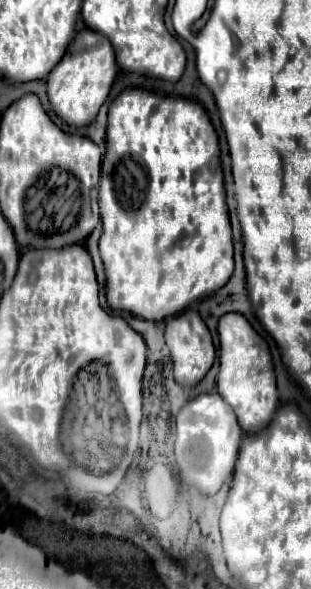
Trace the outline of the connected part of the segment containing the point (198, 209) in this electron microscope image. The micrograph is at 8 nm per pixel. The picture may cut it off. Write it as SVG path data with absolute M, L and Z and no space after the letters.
M125 89L109 107L107 153L101 165L101 173L103 173L103 179L99 187L99 209L101 209L103 235L99 241L99 251L105 263L107 303L111 309L129 311L135 317L143 317L147 321L163 321L167 317L175 317L177 313L187 309L193 301L215 293L229 281L233 273L233 239L231 239L231 225L229 225L229 215L225 205L223 171L219 161L219 139L205 109L197 101L183 99L183 97L159 97L145 89Z

